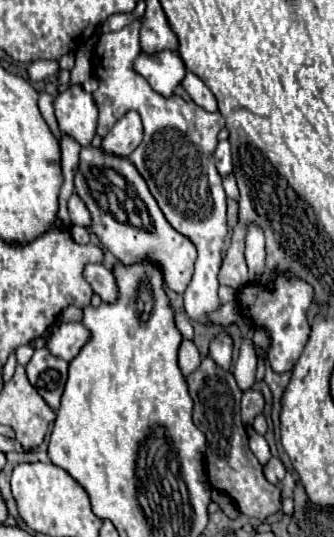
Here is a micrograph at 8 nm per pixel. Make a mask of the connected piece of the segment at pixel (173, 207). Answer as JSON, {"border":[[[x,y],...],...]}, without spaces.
{"border":[[[136,18],[122,30],[102,34],[92,54],[94,76],[100,80],[100,86],[94,92],[100,110],[96,133],[106,136],[112,124],[128,110],[136,110],[142,116],[144,140],[128,158],[146,180],[170,226],[190,238],[198,250],[196,272],[184,292],[184,308],[192,320],[210,324],[208,316],[222,308],[216,274],[222,264],[222,244],[228,234],[226,194],[222,178],[214,168],[214,148],[218,144],[218,132],[224,128],[224,118],[220,112],[206,112],[192,100],[184,100],[176,94],[164,98],[150,88],[150,84],[134,70],[134,60],[142,54],[140,26],[142,18]]]}

